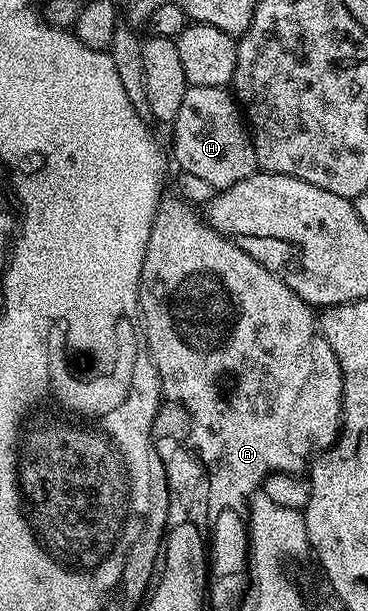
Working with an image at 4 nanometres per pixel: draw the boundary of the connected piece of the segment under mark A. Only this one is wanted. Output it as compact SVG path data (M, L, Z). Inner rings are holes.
M167 192L159 199L157 212L153 216L153 228L149 232L149 244L145 248L145 260L141 264L139 281L139 313L141 315L141 334L145 339L145 349L151 356L151 362L159 373L159 384L164 399L180 402L191 417L191 442L194 453L207 467L209 484L245 484L249 488L260 489L261 483L269 474L302 473L314 457L333 446L340 437L343 408L343 374L339 363L331 358L319 374L325 380L314 392L309 390L315 372L315 338L317 342L317 314L307 305L297 292L293 292L273 272L266 270L253 256L249 256L231 239L219 234L199 214L194 205L178 193Z

